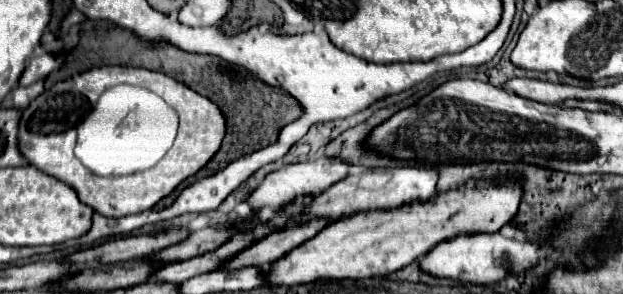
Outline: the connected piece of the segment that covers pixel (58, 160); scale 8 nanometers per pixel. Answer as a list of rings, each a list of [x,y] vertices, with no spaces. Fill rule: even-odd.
[[[97,67],[73,75],[71,79],[55,83],[49,91],[45,91],[43,95],[39,95],[35,101],[29,103],[25,115],[21,117],[21,153],[37,169],[71,185],[85,205],[93,207],[97,213],[105,217],[119,219],[125,215],[149,211],[163,197],[171,195],[185,179],[201,171],[221,149],[225,133],[227,133],[227,123],[221,109],[213,101],[199,95],[197,91],[191,91],[187,85],[175,81],[173,77],[137,67]],[[121,83],[145,87],[157,93],[159,97],[163,97],[177,111],[179,115],[177,141],[167,151],[167,155],[147,171],[119,175],[119,177],[93,175],[93,171],[83,167],[83,163],[73,155],[75,129],[83,117],[83,97],[91,105],[95,105],[105,89]]]

